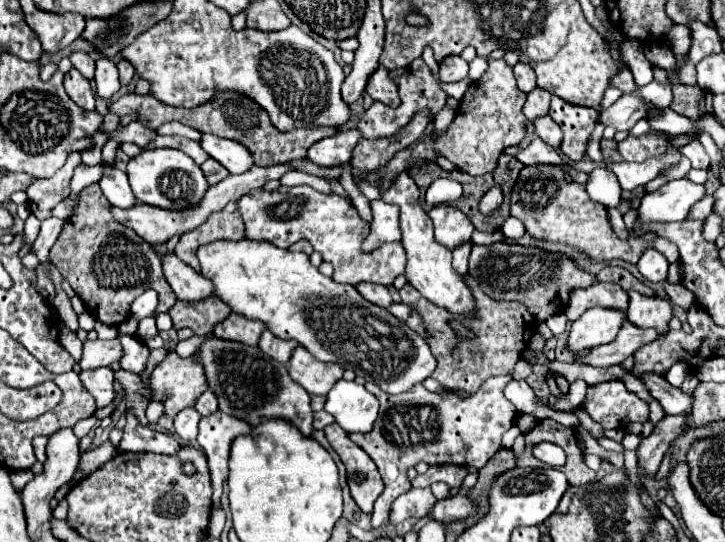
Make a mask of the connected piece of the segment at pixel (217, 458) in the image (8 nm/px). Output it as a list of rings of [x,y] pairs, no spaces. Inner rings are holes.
[[[220,411],[200,419],[198,443],[208,457],[208,467],[210,467],[210,475],[212,475],[212,487],[214,487],[214,495],[212,495],[214,503],[220,501],[224,481],[228,479],[230,445],[236,437],[246,435],[250,429],[252,427],[246,421],[240,421],[232,415],[220,413]]]

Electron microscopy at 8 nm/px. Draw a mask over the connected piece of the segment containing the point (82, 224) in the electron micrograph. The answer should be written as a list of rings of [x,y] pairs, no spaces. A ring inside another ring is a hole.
[[[98,183],[82,191],[74,215],[68,219],[62,235],[50,251],[50,261],[60,269],[62,277],[82,299],[88,313],[104,325],[124,323],[130,317],[132,301],[146,289],[154,289],[158,293],[158,307],[154,315],[168,313],[176,303],[176,295],[162,273],[160,255],[132,229],[114,221],[110,205],[104,201],[104,193],[100,193]]]

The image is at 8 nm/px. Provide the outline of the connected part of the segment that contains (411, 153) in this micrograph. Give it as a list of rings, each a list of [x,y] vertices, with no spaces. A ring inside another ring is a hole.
[[[488,59],[486,73],[478,81],[470,83],[456,111],[456,119],[446,131],[438,135],[426,135],[424,139],[420,139],[420,143],[414,145],[414,149],[402,149],[388,161],[388,165],[380,167],[378,171],[374,169],[372,173],[360,173],[358,169],[352,169],[352,179],[354,183],[364,179],[378,189],[388,189],[388,185],[392,185],[392,181],[396,179],[396,173],[404,173],[404,169],[410,169],[412,165],[416,165],[416,161],[436,161],[440,155],[450,159],[458,169],[468,175],[490,173],[494,171],[502,151],[506,147],[520,145],[526,135],[528,119],[522,113],[524,97],[526,95],[516,87],[512,67],[506,65],[502,59]],[[376,173],[380,173],[380,181],[376,181]]]

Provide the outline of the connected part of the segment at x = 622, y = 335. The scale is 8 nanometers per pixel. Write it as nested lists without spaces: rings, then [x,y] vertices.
[[[624,321],[622,329],[614,341],[600,345],[596,349],[590,349],[586,355],[578,357],[576,361],[582,365],[592,365],[592,367],[620,365],[626,357],[634,355],[636,349],[654,341],[656,337],[658,337],[658,333],[654,329],[640,329],[636,325],[630,325],[630,321]]]

